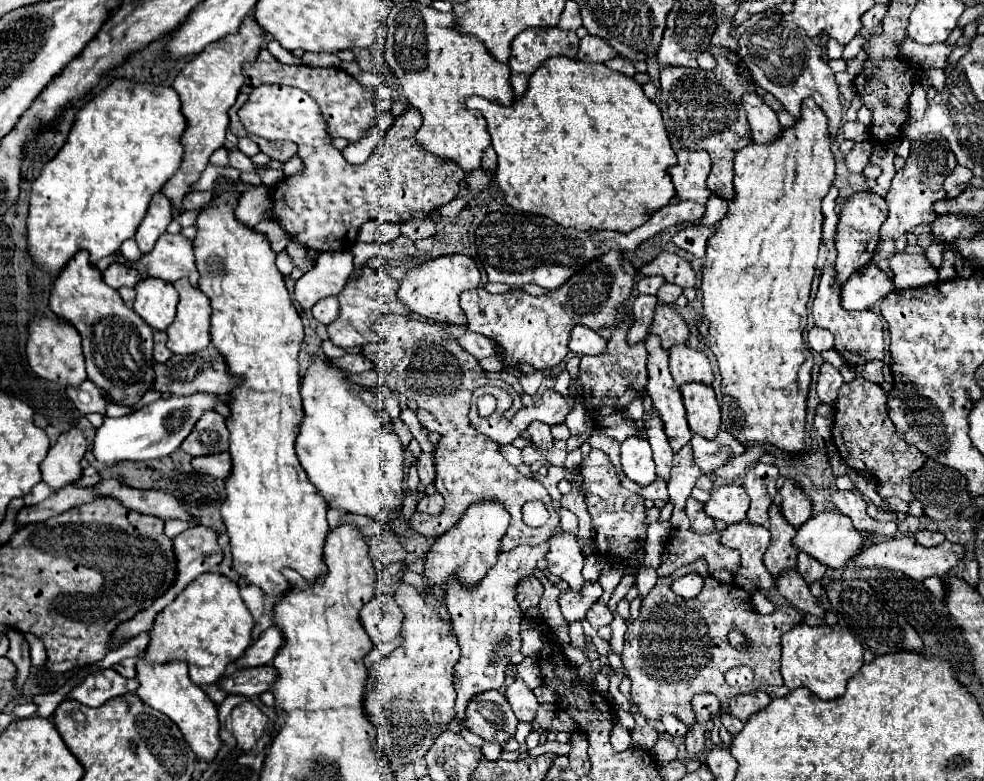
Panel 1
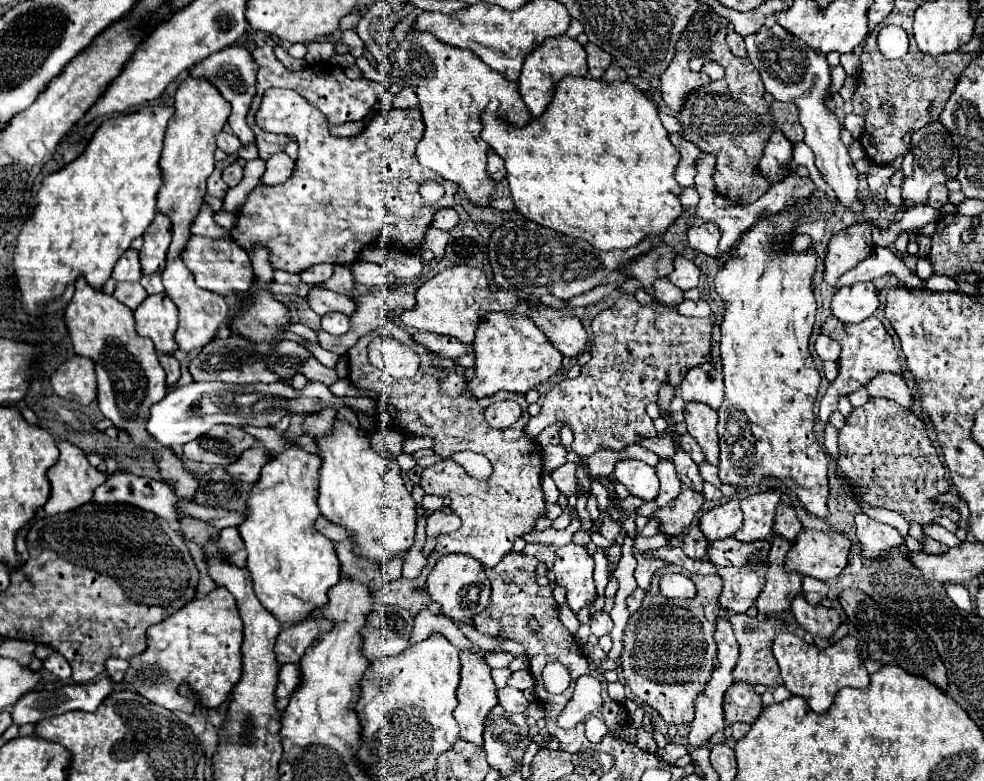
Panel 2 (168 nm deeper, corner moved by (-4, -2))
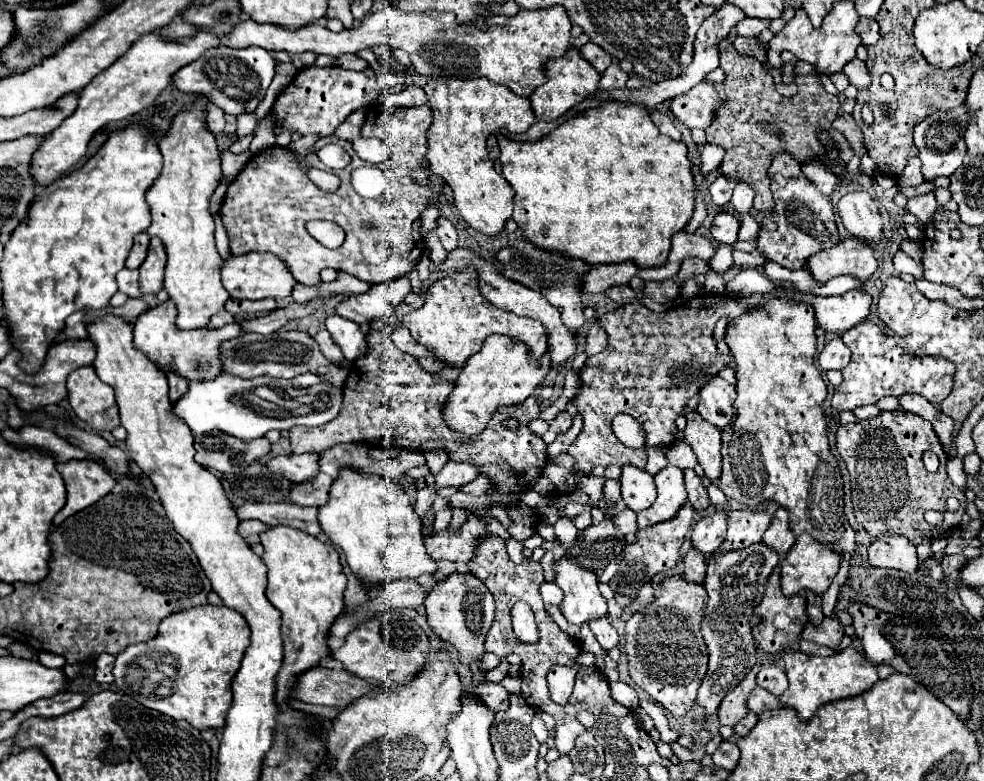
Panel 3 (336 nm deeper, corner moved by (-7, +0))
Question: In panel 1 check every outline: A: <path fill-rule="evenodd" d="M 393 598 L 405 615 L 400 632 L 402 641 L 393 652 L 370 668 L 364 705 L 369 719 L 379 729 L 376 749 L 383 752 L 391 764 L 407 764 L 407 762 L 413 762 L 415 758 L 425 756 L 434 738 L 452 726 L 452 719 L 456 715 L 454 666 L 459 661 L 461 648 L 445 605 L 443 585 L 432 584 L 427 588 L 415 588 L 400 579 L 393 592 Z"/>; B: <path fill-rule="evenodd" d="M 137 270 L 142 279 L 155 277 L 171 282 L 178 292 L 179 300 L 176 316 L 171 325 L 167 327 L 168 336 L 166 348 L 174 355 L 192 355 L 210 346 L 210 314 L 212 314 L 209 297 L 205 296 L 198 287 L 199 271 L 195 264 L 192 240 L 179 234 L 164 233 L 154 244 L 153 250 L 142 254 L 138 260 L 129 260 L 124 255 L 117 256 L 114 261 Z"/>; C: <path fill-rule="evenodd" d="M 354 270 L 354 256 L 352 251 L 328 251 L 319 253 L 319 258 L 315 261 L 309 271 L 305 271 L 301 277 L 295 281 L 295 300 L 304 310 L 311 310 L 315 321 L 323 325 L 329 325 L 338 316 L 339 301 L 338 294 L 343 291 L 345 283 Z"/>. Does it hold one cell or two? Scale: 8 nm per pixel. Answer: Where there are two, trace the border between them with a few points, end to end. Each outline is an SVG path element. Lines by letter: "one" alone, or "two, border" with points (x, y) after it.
A: one
B: two, border (171, 282), (180, 278), (186, 278), (197, 287)
C: two, border (336, 296), (332, 294), (321, 298), (309, 308)

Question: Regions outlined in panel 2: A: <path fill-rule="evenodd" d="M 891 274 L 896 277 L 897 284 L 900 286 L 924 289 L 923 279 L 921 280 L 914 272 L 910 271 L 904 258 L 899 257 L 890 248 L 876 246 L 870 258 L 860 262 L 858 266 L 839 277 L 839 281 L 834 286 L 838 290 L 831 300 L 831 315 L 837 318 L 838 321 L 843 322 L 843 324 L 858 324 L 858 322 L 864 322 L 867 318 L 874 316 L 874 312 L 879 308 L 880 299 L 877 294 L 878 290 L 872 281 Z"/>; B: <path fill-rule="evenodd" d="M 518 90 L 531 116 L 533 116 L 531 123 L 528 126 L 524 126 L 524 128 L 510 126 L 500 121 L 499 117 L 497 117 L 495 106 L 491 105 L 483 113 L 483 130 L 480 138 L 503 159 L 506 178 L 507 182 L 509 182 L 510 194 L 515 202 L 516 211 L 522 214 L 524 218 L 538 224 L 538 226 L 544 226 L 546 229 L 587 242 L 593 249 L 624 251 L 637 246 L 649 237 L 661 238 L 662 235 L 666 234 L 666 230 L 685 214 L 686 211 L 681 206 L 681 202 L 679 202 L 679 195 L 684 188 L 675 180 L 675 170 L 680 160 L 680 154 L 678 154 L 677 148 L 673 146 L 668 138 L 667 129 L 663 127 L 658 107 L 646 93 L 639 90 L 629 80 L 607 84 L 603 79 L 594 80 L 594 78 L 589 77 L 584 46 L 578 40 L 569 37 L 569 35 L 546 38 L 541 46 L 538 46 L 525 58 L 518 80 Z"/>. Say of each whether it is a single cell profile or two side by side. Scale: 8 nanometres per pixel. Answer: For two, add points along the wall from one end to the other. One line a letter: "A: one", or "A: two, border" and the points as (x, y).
A: two, border (871, 282), (858, 281), (838, 289)
B: two, border (588, 76), (563, 77), (556, 84), (552, 99), (545, 110), (540, 116), (533, 117)

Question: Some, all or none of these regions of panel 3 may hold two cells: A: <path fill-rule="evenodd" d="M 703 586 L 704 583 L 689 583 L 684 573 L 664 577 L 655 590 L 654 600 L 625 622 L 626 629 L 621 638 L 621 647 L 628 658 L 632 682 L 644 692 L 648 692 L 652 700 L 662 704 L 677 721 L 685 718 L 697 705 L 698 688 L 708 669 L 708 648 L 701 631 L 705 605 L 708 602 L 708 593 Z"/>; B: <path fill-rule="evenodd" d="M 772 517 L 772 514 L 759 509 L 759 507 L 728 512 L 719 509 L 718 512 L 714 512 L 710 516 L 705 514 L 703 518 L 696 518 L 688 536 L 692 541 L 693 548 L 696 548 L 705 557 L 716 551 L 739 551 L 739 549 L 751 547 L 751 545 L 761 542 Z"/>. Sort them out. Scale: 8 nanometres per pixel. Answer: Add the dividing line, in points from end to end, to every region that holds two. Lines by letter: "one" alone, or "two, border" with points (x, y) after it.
A: one
B: two, border (728, 512), (726, 530), (723, 541), (719, 545), (719, 550)

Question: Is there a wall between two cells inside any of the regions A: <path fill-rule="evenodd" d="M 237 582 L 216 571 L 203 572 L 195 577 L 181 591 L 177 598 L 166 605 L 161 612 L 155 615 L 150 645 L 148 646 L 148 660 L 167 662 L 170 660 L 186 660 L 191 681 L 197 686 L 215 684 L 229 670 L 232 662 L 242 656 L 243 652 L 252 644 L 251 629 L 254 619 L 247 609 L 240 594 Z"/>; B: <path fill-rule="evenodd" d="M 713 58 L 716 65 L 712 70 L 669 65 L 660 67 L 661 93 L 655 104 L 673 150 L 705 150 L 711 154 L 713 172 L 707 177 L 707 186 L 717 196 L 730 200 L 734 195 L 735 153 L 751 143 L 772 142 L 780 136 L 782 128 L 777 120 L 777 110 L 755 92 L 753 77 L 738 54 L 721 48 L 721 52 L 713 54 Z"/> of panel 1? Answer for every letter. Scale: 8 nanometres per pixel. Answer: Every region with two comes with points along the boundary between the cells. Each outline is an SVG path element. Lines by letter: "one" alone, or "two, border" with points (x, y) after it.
A: one
B: two, border (754, 91), (747, 91), (741, 97), (741, 106), (744, 110), (753, 142)

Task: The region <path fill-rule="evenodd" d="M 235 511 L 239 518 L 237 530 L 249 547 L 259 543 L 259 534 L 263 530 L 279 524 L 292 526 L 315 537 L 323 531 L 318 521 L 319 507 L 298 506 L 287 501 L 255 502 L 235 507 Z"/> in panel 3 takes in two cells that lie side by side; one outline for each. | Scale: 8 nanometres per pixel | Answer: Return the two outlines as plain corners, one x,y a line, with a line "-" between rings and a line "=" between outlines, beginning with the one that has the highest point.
287,501
275,503
246,503
235,507
237,518
241,520
260,520
266,526
279,524
300,529
311,536
322,534
318,521
319,507
305,507
=
241,520
239,521
237,530
240,533
240,537
242,537
250,547
259,543
259,534
263,530
267,530
268,527
269,526
263,524
263,522
260,522
260,520

